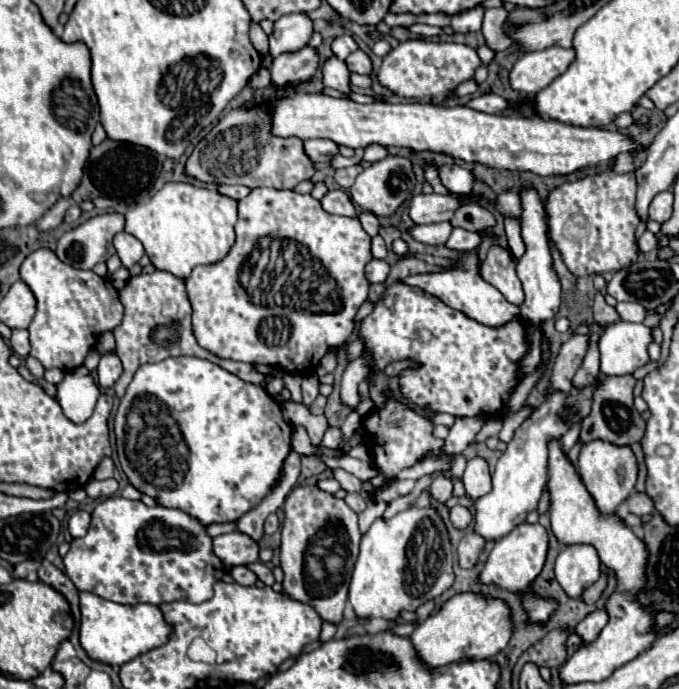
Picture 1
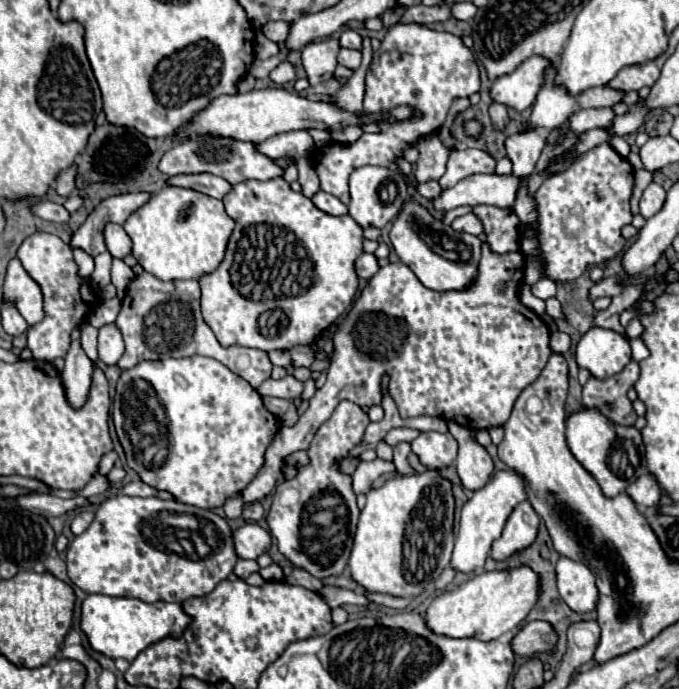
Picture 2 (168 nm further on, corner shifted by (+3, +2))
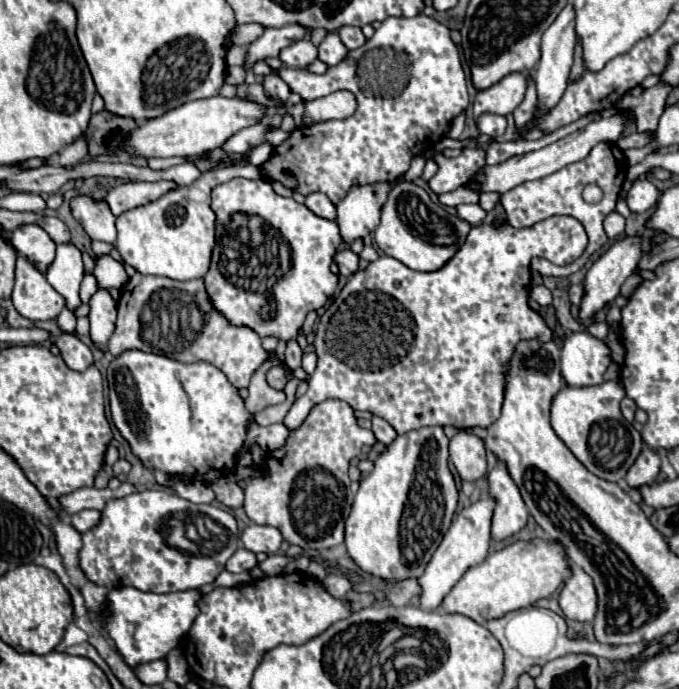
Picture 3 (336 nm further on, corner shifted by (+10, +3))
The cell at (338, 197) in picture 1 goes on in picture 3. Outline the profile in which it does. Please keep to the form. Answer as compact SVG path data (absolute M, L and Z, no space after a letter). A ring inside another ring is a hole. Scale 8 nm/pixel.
M311 193L305 197L305 205L319 217L335 219L335 205L323 193Z

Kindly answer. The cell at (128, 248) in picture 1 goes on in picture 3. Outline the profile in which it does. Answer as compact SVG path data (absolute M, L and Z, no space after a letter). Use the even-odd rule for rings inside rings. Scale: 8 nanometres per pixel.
M77 195L77 197L81 199L69 201L75 221L81 223L81 227L91 239L115 243L115 237L117 237L115 217L109 205L105 205L105 199L93 199L89 195Z

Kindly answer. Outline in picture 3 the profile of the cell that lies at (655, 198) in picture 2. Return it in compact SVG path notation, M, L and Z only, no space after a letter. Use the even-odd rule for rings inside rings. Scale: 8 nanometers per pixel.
M637 179L631 185L631 189L629 189L627 197L625 197L625 201L627 201L627 205L629 205L629 209L633 213L643 213L643 211L655 207L657 199L659 199L657 187L647 179Z

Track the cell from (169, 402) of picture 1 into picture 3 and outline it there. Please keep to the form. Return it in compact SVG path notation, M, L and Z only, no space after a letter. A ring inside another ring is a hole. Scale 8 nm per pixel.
M129 349L109 363L107 381L113 421L129 441L133 453L149 469L161 469L171 475L195 477L211 483L235 467L237 451L247 437L247 421L251 419L251 413L245 409L237 389L217 367L203 361L179 363L165 355Z

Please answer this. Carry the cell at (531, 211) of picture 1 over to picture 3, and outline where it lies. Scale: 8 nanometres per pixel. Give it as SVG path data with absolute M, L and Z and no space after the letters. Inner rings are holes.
M565 5L565 9L561 9L561 13L557 15L557 21L553 21L553 25L545 31L543 43L541 43L541 59L535 65L533 79L537 83L537 95L539 95L539 113L549 111L553 105L557 105L557 101L561 99L561 95L565 93L567 81L569 81L569 71L573 65L573 49L575 49L575 13L573 13L573 5Z

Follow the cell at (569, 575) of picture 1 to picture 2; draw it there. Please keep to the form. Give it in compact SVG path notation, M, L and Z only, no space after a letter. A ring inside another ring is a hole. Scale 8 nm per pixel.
M560 556L556 562L558 592L574 612L590 612L596 608L596 578L584 562Z

